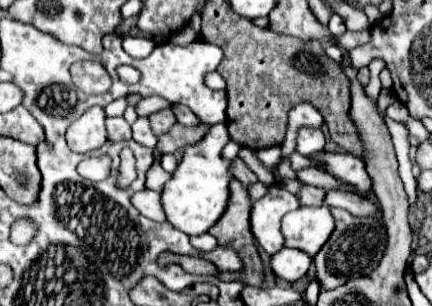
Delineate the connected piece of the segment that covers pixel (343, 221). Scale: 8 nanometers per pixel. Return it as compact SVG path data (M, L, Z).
M331 209L333 217L335 217L335 229L329 237L329 241L321 247L321 251L313 257L315 267L317 267L317 279L321 281L323 289L335 289L339 285L345 285L349 279L353 277L361 277L361 275L369 275L383 251L385 251L385 241L387 241L387 233L385 227L379 225L375 219L371 217L353 217L351 213L343 211L343 209Z

